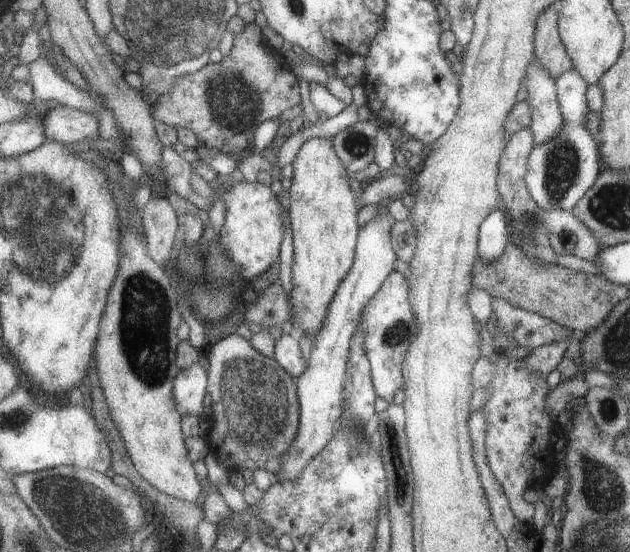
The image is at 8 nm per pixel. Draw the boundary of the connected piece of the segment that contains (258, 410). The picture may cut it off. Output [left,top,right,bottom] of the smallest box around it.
[205,334,299,474]

